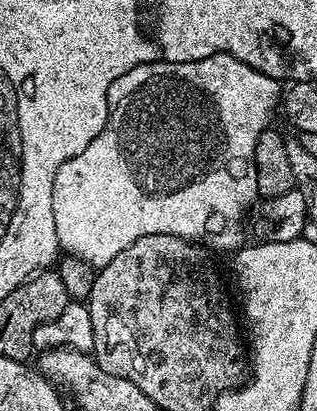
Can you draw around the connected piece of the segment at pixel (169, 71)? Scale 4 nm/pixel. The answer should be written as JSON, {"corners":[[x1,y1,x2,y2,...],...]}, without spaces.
{"corners":[[213,54,204,60,195,62,145,62,120,76,112,84,108,92,110,115,106,127,74,158,69,158,56,172,56,180,52,188,52,212,56,220,56,236,58,245,67,255,84,260,95,268,107,266,128,244,135,242,140,236,149,234,181,234,191,240,199,236,198,229,203,226,208,233,214,234,221,228,222,222,230,222,238,218,246,210,246,205,253,198,259,197,256,184,256,140,271,125,270,117,280,106,280,82,277,78,264,76,260,71,252,69,248,64,236,60,230,54]]}

